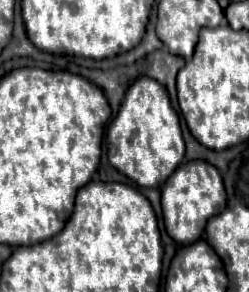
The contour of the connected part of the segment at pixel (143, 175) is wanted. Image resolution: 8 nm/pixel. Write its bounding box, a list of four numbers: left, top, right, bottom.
[107,76,185,188]

